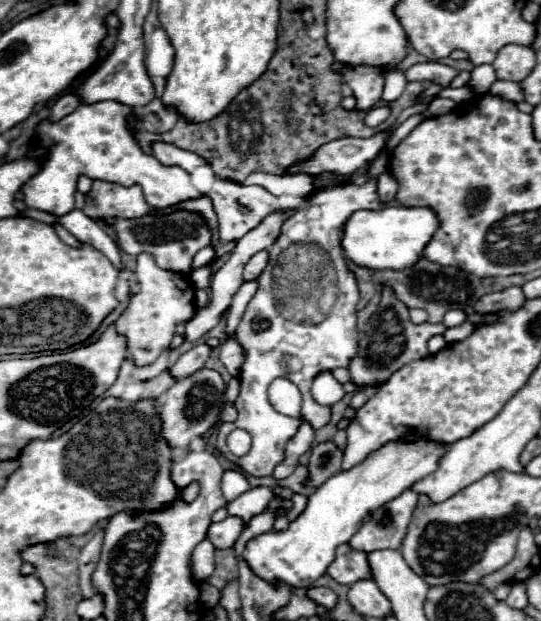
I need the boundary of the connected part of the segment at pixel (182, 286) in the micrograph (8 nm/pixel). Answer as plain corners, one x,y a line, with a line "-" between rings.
150,254
138,256
136,276
138,276
140,292
130,300
128,308
122,312
116,328
128,338
126,356
132,358
136,364
150,364
170,346
176,324
188,322
196,314
194,284
186,274
160,268

